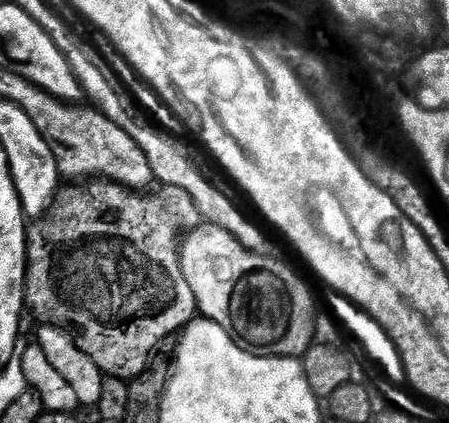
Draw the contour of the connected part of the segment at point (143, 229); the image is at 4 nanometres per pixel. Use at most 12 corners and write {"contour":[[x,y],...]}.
{"contour":[[115,180],[26,234],[24,304],[130,382],[195,319],[178,224]]}

